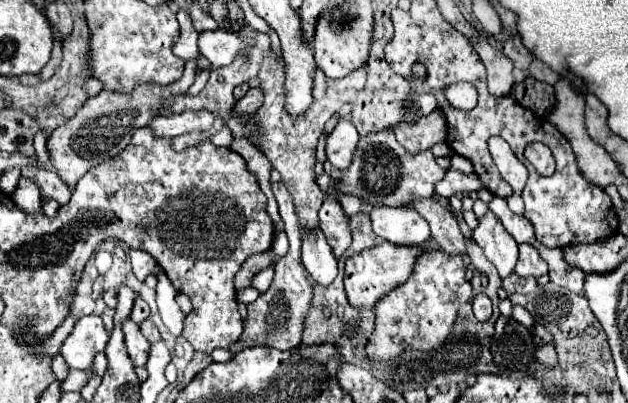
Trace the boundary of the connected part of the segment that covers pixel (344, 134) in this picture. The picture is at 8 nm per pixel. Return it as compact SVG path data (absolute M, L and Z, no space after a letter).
M340 119L338 125L334 127L334 131L328 135L326 157L336 169L340 169L340 171L348 169L348 163L352 163L352 155L356 151L358 137L360 135L358 135L356 127L346 119Z

